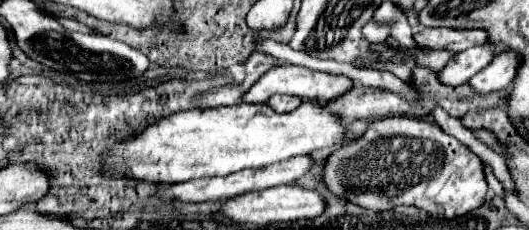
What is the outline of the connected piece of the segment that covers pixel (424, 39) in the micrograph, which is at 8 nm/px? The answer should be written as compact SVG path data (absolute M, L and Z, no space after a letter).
M421 27L421 31L413 31L415 45L421 49L449 49L453 53L465 51L475 45L487 43L487 33L481 29L473 31L455 31L455 29L429 29Z

